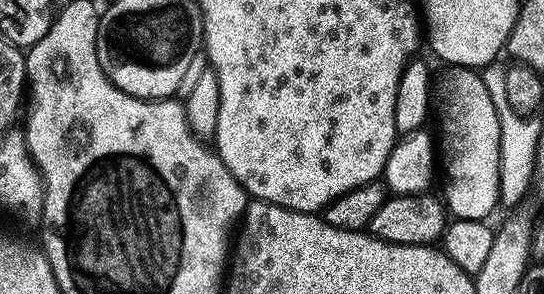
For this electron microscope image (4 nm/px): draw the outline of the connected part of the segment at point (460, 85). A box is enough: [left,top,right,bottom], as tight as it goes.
[437,66,501,220]

